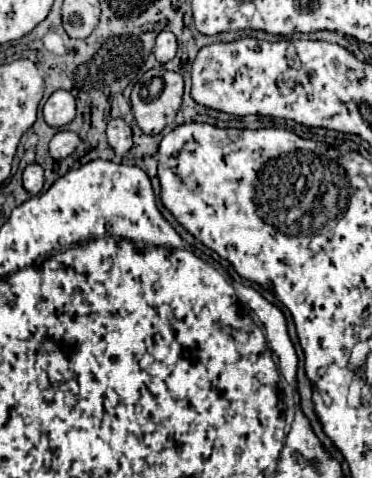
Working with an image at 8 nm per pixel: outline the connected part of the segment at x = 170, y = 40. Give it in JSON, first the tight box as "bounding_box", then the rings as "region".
{"bounding_box":[155,30,177,62],"region":[[[163,30],[155,42],[155,58],[159,62],[169,62],[175,58],[175,54],[177,54],[177,38],[173,32]]]}

